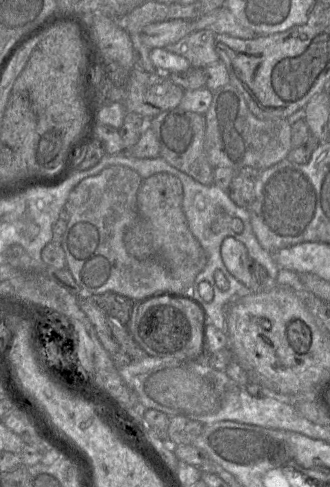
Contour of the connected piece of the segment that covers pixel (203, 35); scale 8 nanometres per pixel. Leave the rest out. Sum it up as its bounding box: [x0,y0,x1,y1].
[164,30,220,68]

